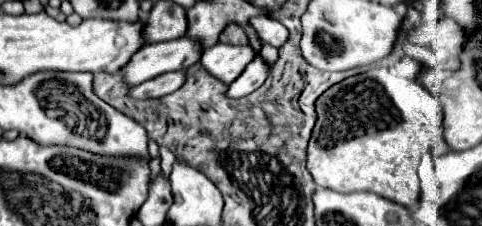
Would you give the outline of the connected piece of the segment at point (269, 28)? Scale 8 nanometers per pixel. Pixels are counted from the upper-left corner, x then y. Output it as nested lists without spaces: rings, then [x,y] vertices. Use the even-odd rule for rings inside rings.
[[[255,16],[255,18],[249,20],[249,24],[257,30],[257,34],[259,34],[259,38],[263,42],[267,42],[267,44],[271,44],[275,48],[283,46],[287,36],[289,36],[287,28],[281,22],[273,20],[271,16]]]

